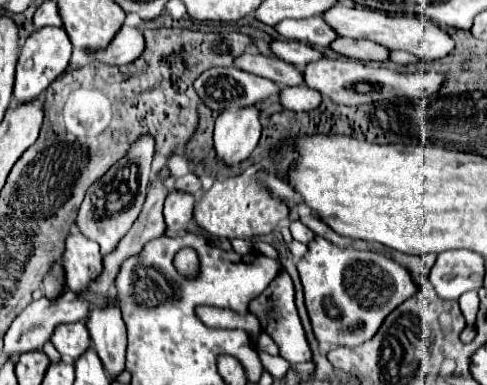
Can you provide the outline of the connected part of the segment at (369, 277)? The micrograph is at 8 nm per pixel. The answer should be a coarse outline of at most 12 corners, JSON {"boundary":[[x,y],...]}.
{"boundary":[[323,237],[297,263],[315,339],[357,347],[417,293],[405,267]]}

